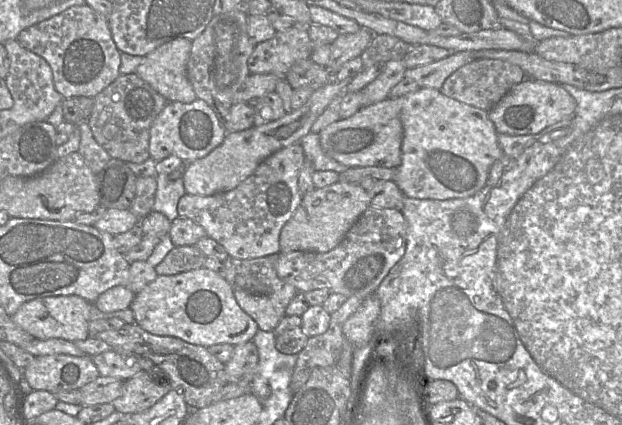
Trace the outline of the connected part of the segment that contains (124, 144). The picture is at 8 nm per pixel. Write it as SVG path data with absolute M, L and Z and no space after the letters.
M136 73L120 74L94 97L94 108L88 124L97 143L113 158L140 164L150 158L150 128L168 103Z

